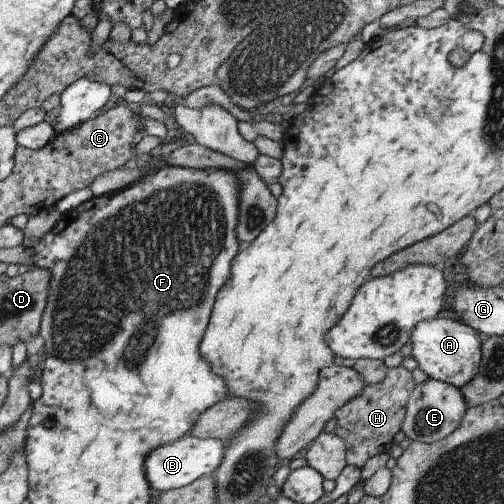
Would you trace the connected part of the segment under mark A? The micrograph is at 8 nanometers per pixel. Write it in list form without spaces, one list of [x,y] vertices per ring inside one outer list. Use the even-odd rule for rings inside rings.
[[[435,317],[430,321],[418,322],[411,331],[410,357],[421,372],[429,379],[443,381],[462,389],[477,374],[482,355],[481,335],[462,322]]]

